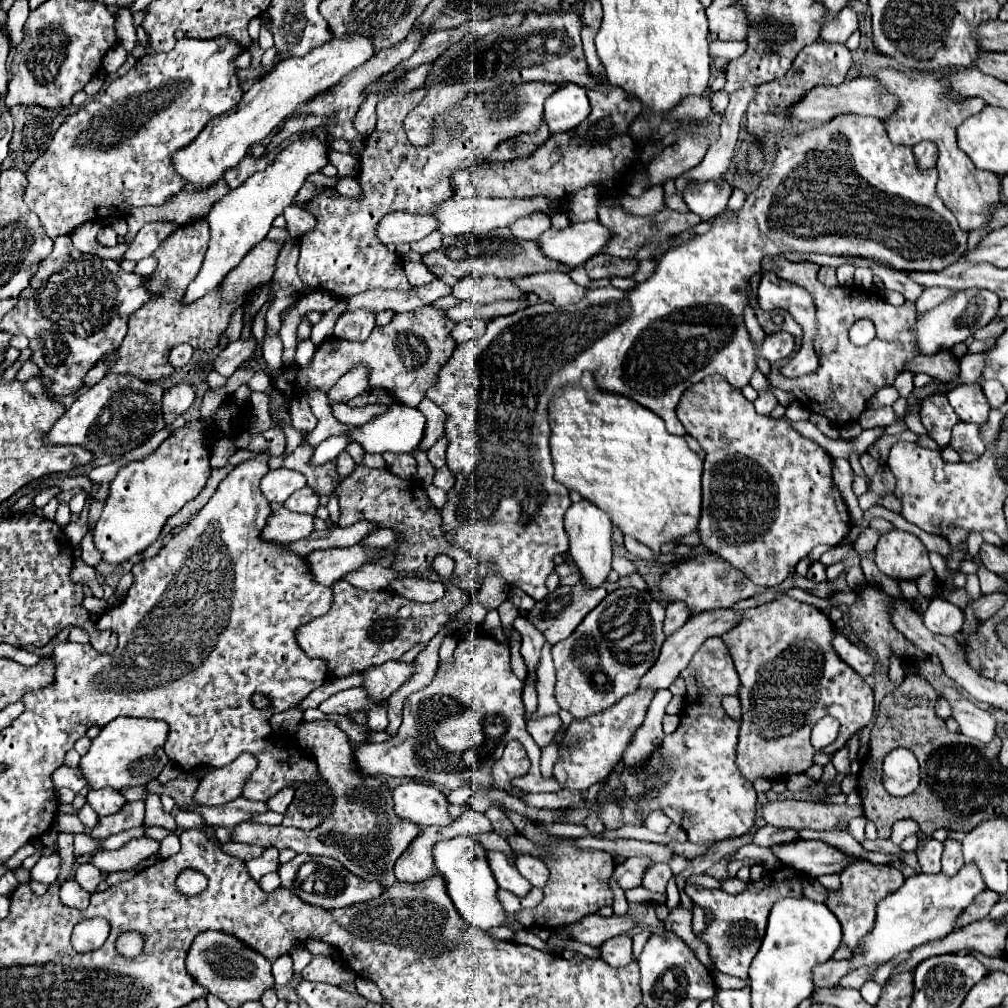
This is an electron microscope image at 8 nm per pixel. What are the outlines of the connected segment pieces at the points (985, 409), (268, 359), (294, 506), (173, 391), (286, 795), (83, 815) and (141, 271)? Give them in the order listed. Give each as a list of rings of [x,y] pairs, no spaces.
[[[957,385],[947,391],[947,399],[961,421],[983,425],[989,415],[989,403],[981,391],[981,385]]]
[[[269,337],[263,341],[263,359],[269,369],[277,371],[281,369],[281,339],[279,337]]]
[[[303,487],[303,489],[295,491],[295,493],[283,503],[283,507],[287,507],[289,511],[313,515],[315,509],[319,507],[319,495],[317,495],[311,487]]]
[[[177,383],[171,389],[165,391],[163,395],[163,419],[165,419],[165,427],[171,427],[173,421],[189,409],[189,405],[193,403],[195,393],[191,389],[191,385],[187,383]]]
[[[285,787],[283,791],[279,791],[277,795],[273,795],[269,801],[267,801],[267,805],[269,805],[269,809],[271,811],[277,811],[277,813],[285,813],[285,809],[289,807],[289,803],[291,803],[291,799],[293,799],[293,787]]]
[[[85,803],[85,805],[83,805],[83,809],[77,813],[77,817],[81,819],[81,823],[83,823],[87,829],[97,825],[97,813],[95,813],[87,803]]]
[[[153,256],[144,258],[137,262],[134,272],[143,277],[151,275],[155,271],[157,264],[158,262]]]

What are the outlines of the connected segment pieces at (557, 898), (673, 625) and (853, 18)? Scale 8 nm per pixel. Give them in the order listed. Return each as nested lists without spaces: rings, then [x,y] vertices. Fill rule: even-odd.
[[[559,839],[555,843],[549,843],[547,849],[549,849],[547,859],[543,859],[543,863],[551,871],[551,875],[543,889],[545,897],[537,907],[517,911],[513,915],[517,923],[521,923],[527,929],[529,927],[557,929],[569,925],[571,921],[579,921],[585,915],[597,913],[601,907],[613,905],[615,897],[609,887],[609,877],[613,873],[615,861],[613,857],[609,857],[609,853],[597,849],[581,849],[579,845],[575,845],[573,839]]]
[[[677,601],[677,603],[669,603],[667,605],[667,617],[665,617],[665,625],[663,631],[669,637],[671,633],[675,633],[675,629],[681,629],[685,625],[685,621],[689,619],[689,609],[685,607],[685,603]]]
[[[847,5],[843,11],[839,11],[839,15],[835,17],[835,21],[827,23],[821,29],[821,39],[823,41],[845,43],[857,29],[859,29],[859,15]]]

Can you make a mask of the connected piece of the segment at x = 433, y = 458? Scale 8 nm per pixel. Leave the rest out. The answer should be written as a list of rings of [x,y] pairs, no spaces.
[[[441,437],[441,439],[427,451],[427,457],[429,457],[429,461],[431,461],[433,467],[445,465],[445,451],[447,451],[447,437]]]

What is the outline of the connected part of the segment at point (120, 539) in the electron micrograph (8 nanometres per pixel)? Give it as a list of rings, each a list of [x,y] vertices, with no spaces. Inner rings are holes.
[[[201,419],[189,421],[185,427],[177,429],[175,435],[167,437],[153,455],[119,469],[117,477],[111,481],[107,505],[93,529],[95,547],[105,563],[123,563],[145,551],[157,541],[165,521],[199,495],[209,477],[209,451],[203,447],[201,437]]]

